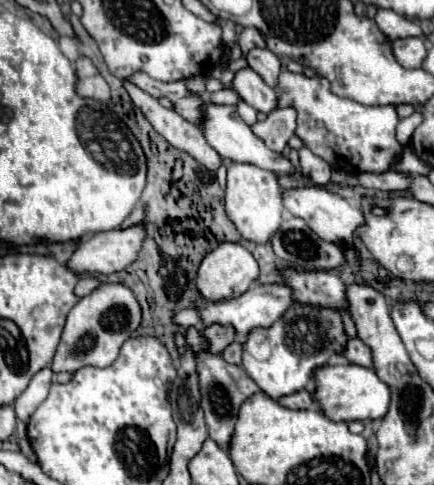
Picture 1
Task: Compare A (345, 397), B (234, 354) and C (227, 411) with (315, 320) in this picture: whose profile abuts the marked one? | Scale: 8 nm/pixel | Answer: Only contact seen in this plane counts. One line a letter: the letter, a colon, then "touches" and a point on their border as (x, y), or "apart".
A: touches (317, 369)
B: touches (242, 352)
C: touches (251, 377)

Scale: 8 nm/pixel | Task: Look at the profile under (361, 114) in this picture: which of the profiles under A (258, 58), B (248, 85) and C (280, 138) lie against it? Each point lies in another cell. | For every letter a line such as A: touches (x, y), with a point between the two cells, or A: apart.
A: touches (279, 76)
B: touches (278, 96)
C: touches (296, 116)

